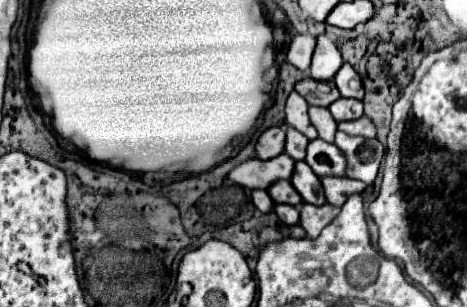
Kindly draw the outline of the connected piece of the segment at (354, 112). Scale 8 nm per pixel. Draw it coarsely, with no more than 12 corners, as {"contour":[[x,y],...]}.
{"contour":[[339,98],[329,106],[337,122],[363,116],[363,102]]}

